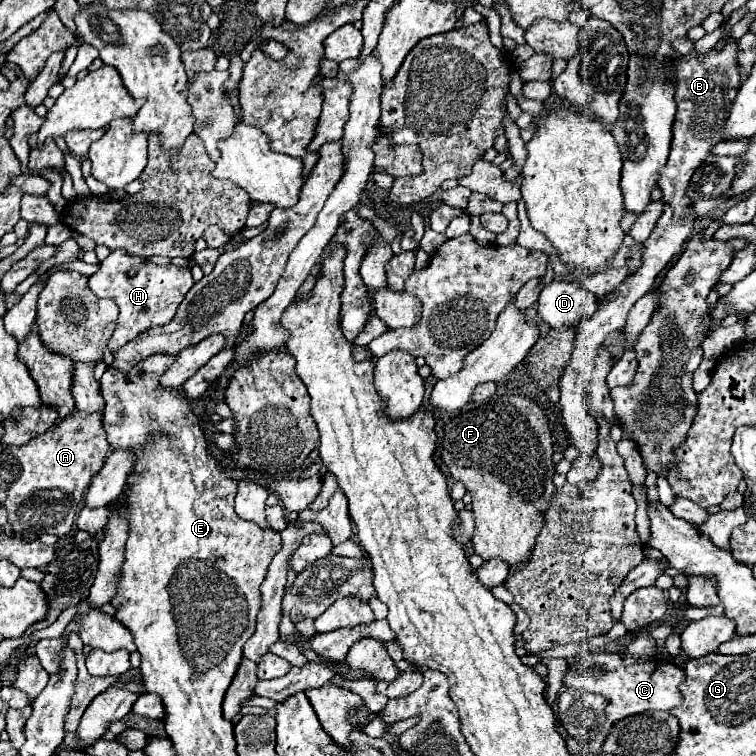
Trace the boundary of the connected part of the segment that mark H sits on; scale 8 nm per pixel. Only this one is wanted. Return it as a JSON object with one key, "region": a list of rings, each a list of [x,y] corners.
{"region":[[[114,249],[100,265],[100,269],[90,277],[90,289],[96,297],[110,297],[120,309],[112,337],[108,339],[108,349],[116,351],[126,345],[138,333],[148,331],[156,325],[166,325],[174,315],[186,293],[192,289],[194,279],[190,269],[176,265],[154,265],[142,257],[132,257],[124,249]]]}

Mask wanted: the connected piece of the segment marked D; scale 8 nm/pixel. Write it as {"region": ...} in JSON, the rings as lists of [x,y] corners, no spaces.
{"region":[[[552,281],[538,299],[538,315],[554,329],[566,325],[578,325],[582,317],[590,317],[596,311],[598,297],[590,293],[578,281]]]}

